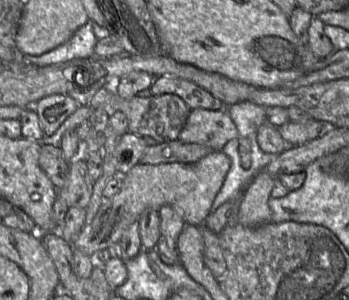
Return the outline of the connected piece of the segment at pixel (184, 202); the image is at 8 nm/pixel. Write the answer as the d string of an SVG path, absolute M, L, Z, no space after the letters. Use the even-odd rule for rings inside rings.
M215 151L193 163L161 163L132 166L121 176L120 190L111 198L104 198L96 215L90 219L71 242L74 250L86 255L118 243L123 232L146 209L172 206L186 224L202 226L211 211L211 205L222 187L230 168L230 159L221 151Z

